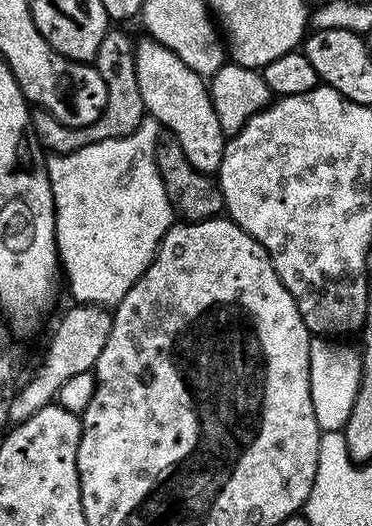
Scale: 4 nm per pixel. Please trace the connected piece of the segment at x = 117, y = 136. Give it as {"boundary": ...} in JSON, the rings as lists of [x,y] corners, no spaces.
{"boundary":[[[111,30],[103,38],[103,46],[99,46],[95,66],[107,86],[107,102],[103,114],[95,118],[87,126],[67,126],[59,122],[49,112],[34,111],[31,116],[31,127],[37,141],[41,143],[46,153],[59,155],[71,154],[73,151],[83,150],[92,144],[107,142],[108,140],[124,140],[132,137],[141,124],[145,123],[147,113],[143,104],[143,97],[139,94],[139,83],[136,78],[136,54],[134,52],[134,37],[125,32]]]}

